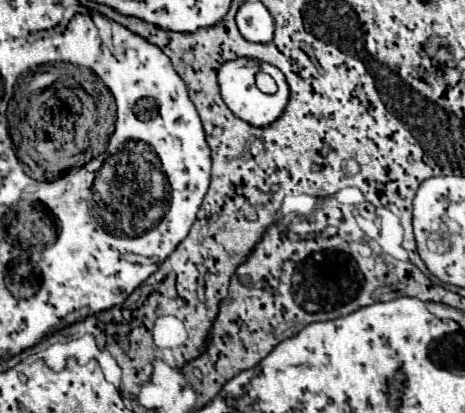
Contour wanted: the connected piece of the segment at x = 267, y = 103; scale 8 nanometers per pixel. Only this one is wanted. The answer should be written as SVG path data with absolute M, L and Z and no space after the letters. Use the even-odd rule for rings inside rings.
M241 57L241 59L235 59L235 61L223 63L219 67L219 87L221 87L223 101L231 109L231 113L237 115L239 119L247 121L253 127L269 127L271 123L275 123L275 119L279 119L279 115L283 115L283 111L285 111L285 107L289 103L289 85L287 85L285 75L277 67L273 67L269 63L261 63L257 59ZM259 71L265 71L265 73L269 73L275 79L275 83L279 87L275 95L265 95L265 93L261 93L257 89L255 75Z

